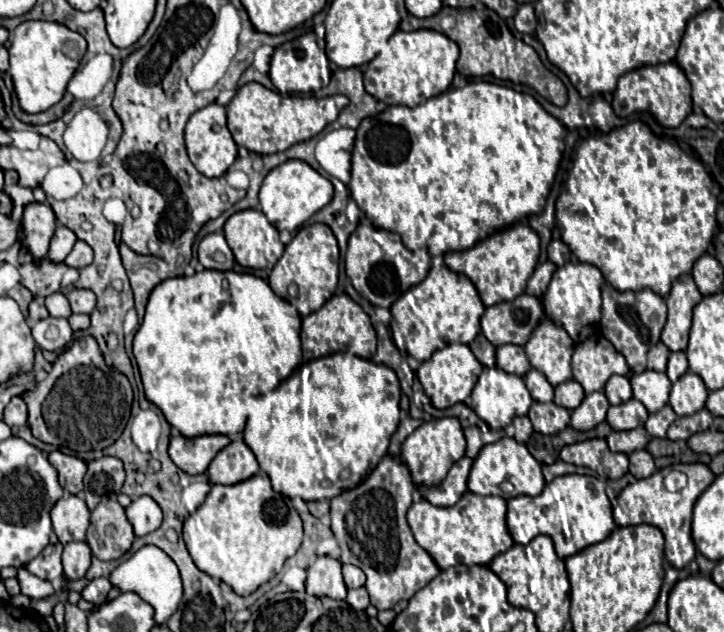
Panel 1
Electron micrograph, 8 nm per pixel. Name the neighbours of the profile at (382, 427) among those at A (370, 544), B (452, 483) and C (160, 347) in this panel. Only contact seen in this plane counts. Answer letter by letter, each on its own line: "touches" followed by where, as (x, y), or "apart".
A: touches (361, 481)
B: apart
C: touches (269, 392)

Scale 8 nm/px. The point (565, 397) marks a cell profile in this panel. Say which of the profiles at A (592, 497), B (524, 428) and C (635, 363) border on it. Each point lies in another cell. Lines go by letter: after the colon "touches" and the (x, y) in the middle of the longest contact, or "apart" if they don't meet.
A: apart
B: apart
C: apart

